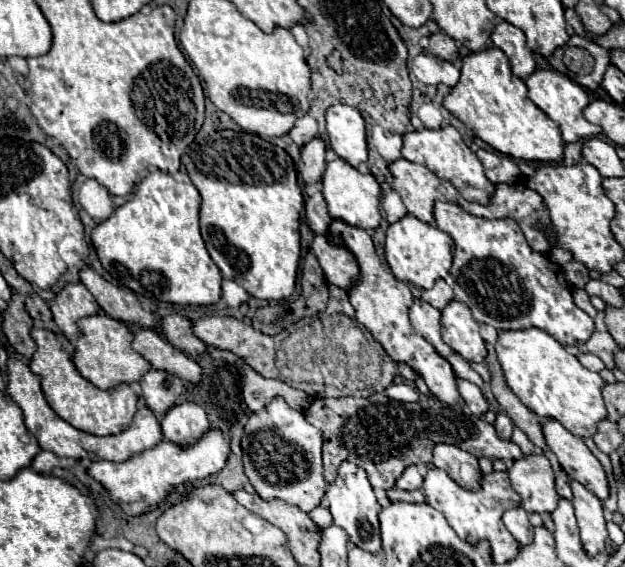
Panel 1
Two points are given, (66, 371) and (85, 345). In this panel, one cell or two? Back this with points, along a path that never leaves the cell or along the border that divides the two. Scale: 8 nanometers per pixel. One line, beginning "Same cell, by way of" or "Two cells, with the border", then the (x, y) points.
Two cells, with the border (71, 339), (72, 344), (76, 347), (74, 364), (86, 380), (92, 382), (100, 390), (111, 390), (120, 384), (133, 386)

